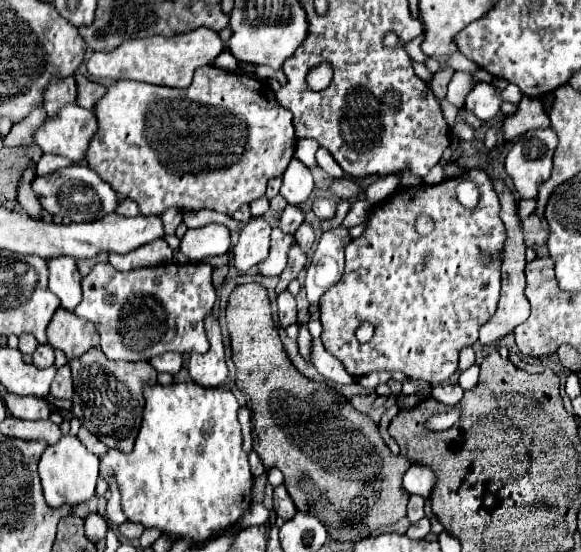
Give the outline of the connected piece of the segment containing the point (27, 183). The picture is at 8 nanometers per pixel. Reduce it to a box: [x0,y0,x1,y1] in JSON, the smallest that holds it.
[17,163,43,219]

